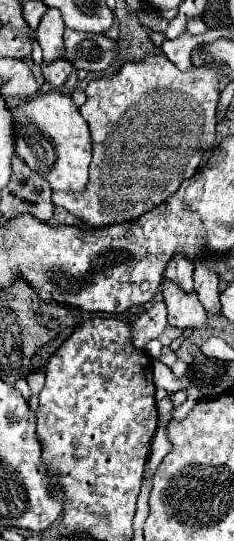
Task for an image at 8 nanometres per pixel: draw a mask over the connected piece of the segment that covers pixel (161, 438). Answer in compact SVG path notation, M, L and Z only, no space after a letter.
M159 425L157 427L157 433L155 437L151 439L151 449L149 449L149 455L147 455L147 463L145 463L145 479L149 479L151 475L155 475L159 463L163 461L163 457L171 451L171 441L167 439L167 431L165 431L165 425Z

